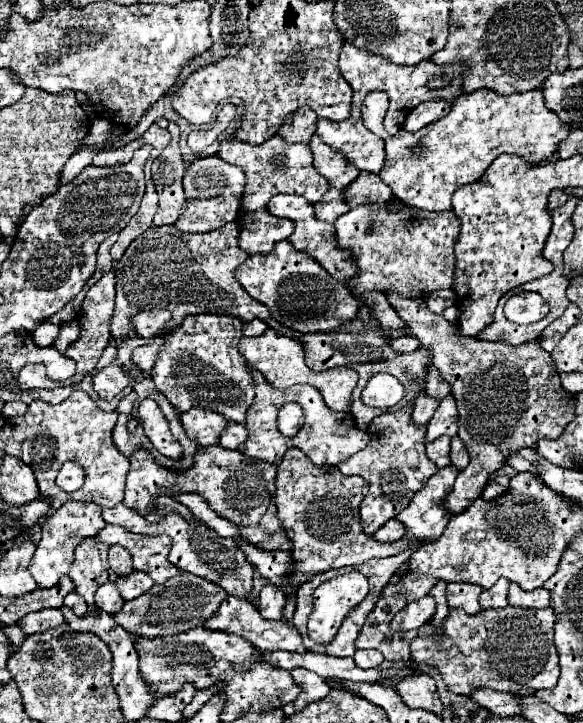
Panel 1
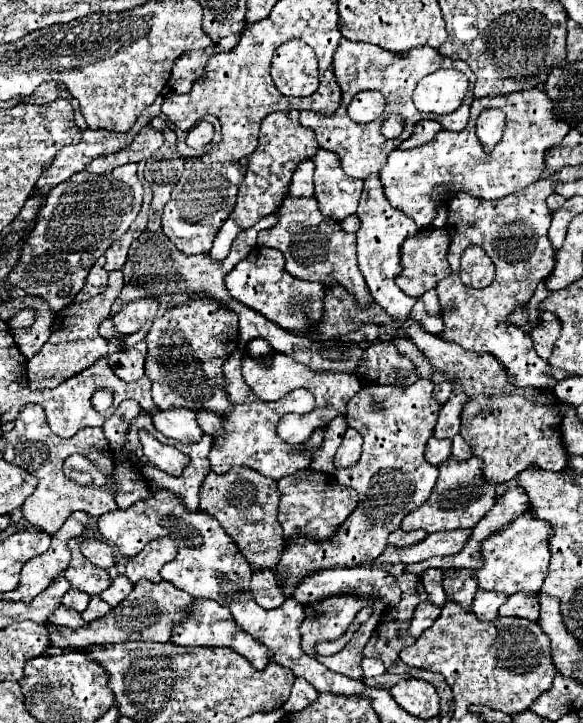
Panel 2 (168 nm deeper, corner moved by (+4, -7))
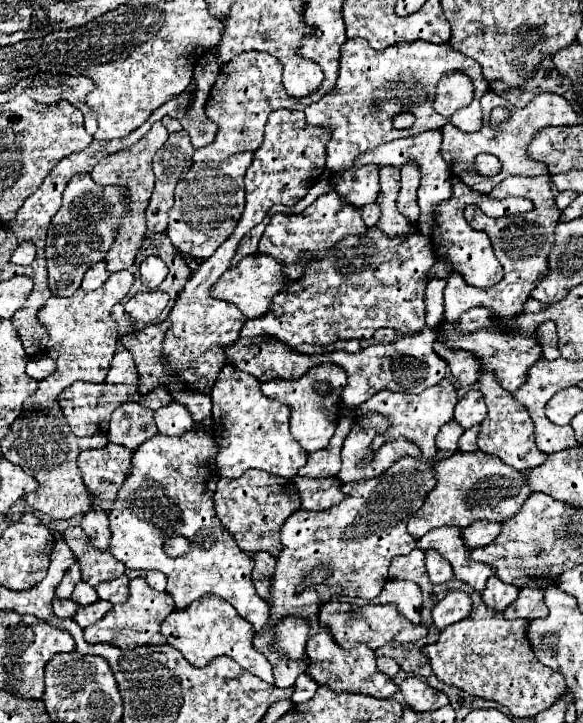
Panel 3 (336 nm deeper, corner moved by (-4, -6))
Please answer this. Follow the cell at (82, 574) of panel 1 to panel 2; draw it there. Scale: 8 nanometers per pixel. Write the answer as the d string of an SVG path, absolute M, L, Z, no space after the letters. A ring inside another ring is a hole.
M70 540L68 546L70 546L70 552L72 552L72 560L70 560L70 566L68 566L66 572L64 572L66 580L68 580L76 590L80 590L80 592L84 592L84 594L88 594L88 596L100 594L100 592L110 584L108 572L96 568L96 566L82 554L78 540Z

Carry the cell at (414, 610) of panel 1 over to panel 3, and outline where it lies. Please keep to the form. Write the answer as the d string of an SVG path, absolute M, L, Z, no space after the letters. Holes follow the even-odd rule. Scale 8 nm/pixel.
M450 589L442 601L438 601L432 609L432 619L438 629L444 629L452 623L458 623L468 617L472 609L472 599L464 591Z

